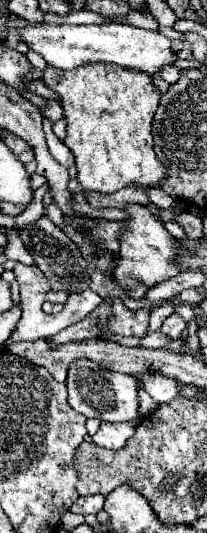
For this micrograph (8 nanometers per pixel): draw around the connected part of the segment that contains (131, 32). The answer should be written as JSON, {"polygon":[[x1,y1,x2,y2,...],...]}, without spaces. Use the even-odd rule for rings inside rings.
{"polygon":[[20,19,28,27,22,27,20,33,26,45,38,51,48,65,70,71,84,63,116,63,122,67,132,67,144,71,148,75,156,75,166,65,176,63,176,51,172,49,172,41,158,33,146,31,132,25,106,23,106,25,30,25,26,19]]}

